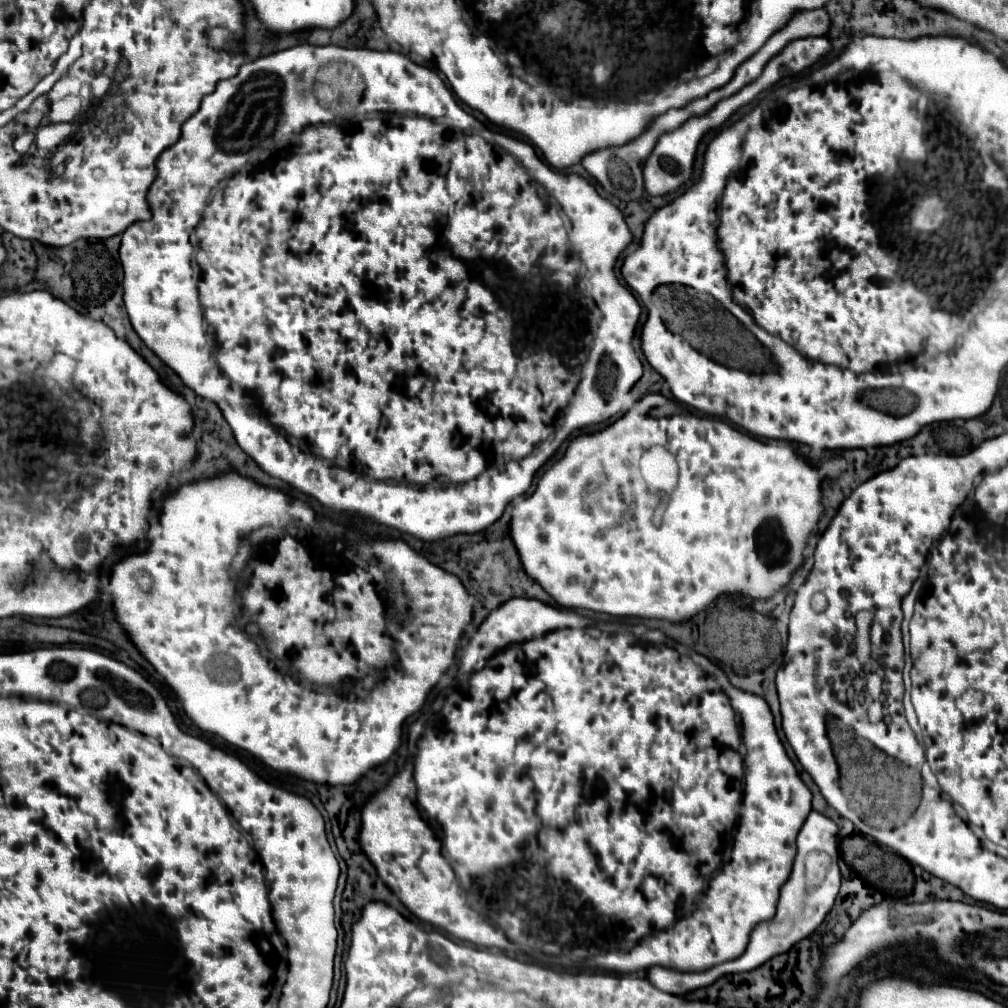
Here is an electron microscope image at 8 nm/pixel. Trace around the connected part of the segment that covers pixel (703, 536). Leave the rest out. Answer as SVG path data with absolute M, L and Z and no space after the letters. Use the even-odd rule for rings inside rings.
M650 394L644 396L640 402L632 406L630 412L626 412L620 420L616 420L610 428L598 432L598 434L588 434L580 436L570 442L568 452L564 454L562 460L558 460L552 468L544 472L540 478L536 492L532 496L526 496L514 510L514 516L510 520L510 534L512 540L518 548L518 554L522 558L522 564L528 572L530 578L534 578L538 584L544 586L544 590L560 604L566 608L590 608L596 612L606 612L612 616L650 616L650 618L660 618L660 620L672 620L672 622L682 622L694 616L696 612L704 610L714 598L720 594L728 592L742 592L752 598L768 598L786 582L790 580L790 574L802 564L802 550L808 534L816 528L816 522L822 514L822 474L812 468L804 458L794 454L794 450L788 446L788 442L782 444L772 444L772 442L760 442L758 438L752 438L750 434L732 428L730 424L718 420L718 418L706 418L694 414L690 408L682 406L680 402L668 400L662 394ZM652 446L664 446L670 454L674 454L680 476L676 488L666 494L666 492L650 492L648 484L642 476L640 468L640 456L652 448ZM764 526L778 526L782 534L782 554L784 560L776 566L768 566L758 552L758 532Z

